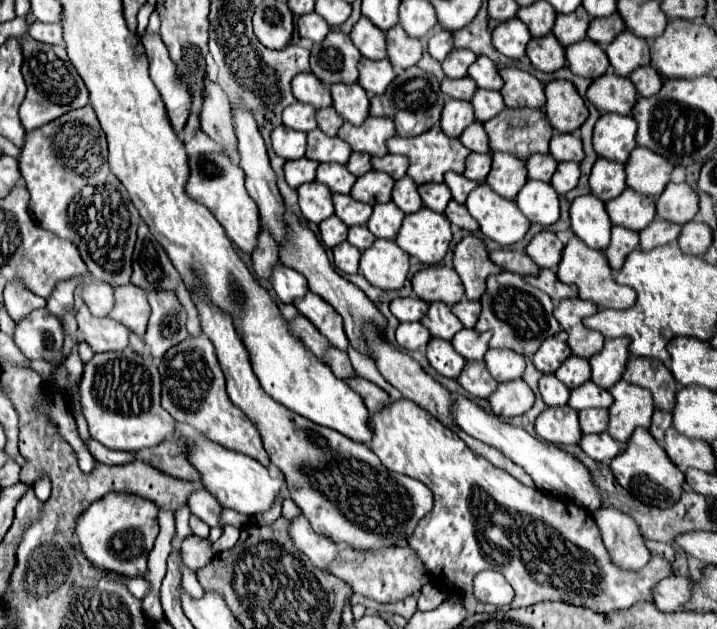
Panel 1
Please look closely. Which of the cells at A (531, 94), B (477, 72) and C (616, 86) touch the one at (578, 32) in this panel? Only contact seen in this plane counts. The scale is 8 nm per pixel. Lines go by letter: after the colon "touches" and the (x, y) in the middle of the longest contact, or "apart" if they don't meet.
A: apart
B: apart
C: apart

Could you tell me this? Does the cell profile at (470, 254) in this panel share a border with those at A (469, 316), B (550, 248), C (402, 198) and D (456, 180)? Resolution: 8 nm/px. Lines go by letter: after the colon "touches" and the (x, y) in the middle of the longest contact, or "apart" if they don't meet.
A: touches (472, 300)
B: apart
C: apart
D: apart

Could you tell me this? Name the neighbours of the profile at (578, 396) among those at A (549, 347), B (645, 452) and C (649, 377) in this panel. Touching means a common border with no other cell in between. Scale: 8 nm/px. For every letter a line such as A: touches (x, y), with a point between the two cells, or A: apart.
A: apart
B: apart
C: apart

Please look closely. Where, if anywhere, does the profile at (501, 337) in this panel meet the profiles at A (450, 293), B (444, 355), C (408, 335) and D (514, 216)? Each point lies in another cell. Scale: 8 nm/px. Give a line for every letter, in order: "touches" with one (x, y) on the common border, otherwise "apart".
A: apart
B: apart
C: apart
D: apart

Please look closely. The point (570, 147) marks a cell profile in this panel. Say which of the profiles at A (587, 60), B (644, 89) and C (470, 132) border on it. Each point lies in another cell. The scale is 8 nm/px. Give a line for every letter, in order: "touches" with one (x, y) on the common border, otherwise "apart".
A: apart
B: apart
C: apart

